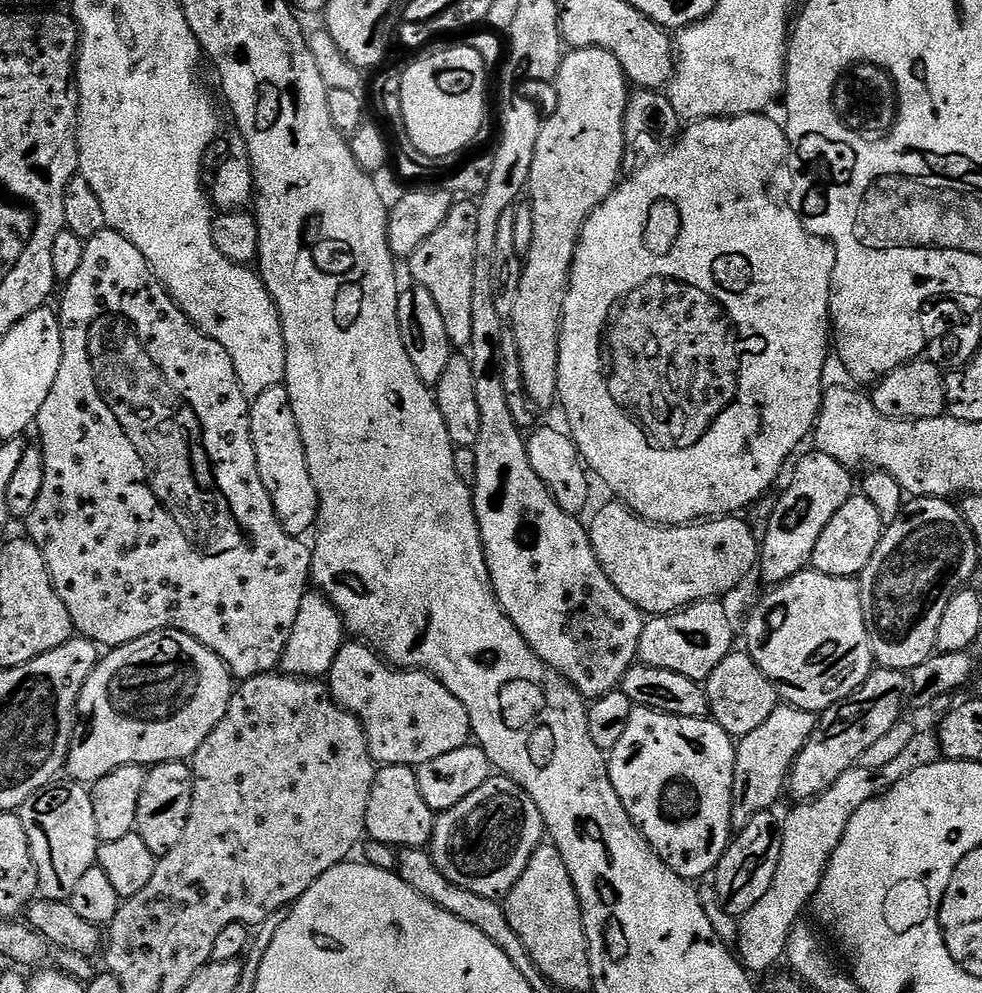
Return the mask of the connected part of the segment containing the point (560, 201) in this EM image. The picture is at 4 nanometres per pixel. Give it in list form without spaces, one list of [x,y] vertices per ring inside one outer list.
[[[601,48],[571,49],[560,61],[560,69],[556,75],[554,87],[556,87],[556,109],[553,110],[552,117],[549,120],[547,117],[540,125],[538,146],[534,146],[534,166],[530,166],[530,178],[526,189],[526,200],[527,203],[531,204],[532,213],[534,214],[534,242],[530,242],[530,250],[522,260],[524,269],[522,270],[522,278],[518,282],[518,299],[514,302],[514,310],[510,317],[510,334],[518,346],[518,356],[522,362],[523,382],[527,386],[527,394],[531,397],[532,404],[538,410],[552,407],[555,409],[558,404],[558,346],[560,345],[560,323],[562,323],[564,303],[568,293],[568,279],[572,273],[574,254],[576,253],[576,247],[580,245],[580,235],[584,229],[584,223],[588,221],[588,216],[594,209],[599,208],[600,203],[616,189],[617,184],[622,179],[620,171],[624,168],[624,143],[626,143],[624,119],[628,113],[628,101],[630,99],[628,75],[622,70],[618,58],[614,58],[614,54],[610,54],[610,50],[602,50]]]

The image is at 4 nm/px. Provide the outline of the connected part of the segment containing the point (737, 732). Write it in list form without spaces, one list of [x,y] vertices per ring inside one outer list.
[[[733,650],[726,658],[722,658],[722,662],[718,662],[716,669],[707,678],[706,695],[711,719],[724,727],[729,736],[733,738],[750,734],[750,730],[758,730],[758,726],[762,726],[762,722],[766,722],[766,718],[770,718],[770,714],[774,714],[774,710],[781,703],[775,684],[768,681],[766,674],[762,674],[760,667],[752,661],[752,657],[744,650],[740,650],[740,652]]]

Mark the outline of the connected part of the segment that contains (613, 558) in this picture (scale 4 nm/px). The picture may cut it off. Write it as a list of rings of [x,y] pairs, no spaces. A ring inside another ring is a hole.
[[[611,502],[612,504],[604,504],[601,506],[600,509],[596,512],[596,517],[593,518],[592,524],[589,523],[587,525],[588,529],[588,537],[590,538],[590,542],[594,546],[594,554],[598,558],[598,562],[602,566],[602,570],[606,574],[606,578],[610,578],[610,582],[614,586],[614,590],[618,590],[618,594],[622,594],[622,598],[626,598],[632,605],[638,609],[640,609],[641,612],[647,614],[649,617],[653,616],[668,616],[671,614],[671,612],[679,612],[681,608],[688,608],[691,606],[691,604],[696,604],[700,600],[714,600],[717,598],[724,598],[724,595],[727,594],[727,592],[732,592],[735,590],[736,587],[739,586],[740,583],[743,582],[744,579],[747,578],[748,575],[753,575],[754,569],[757,567],[758,564],[758,536],[756,533],[756,536],[754,533],[752,533],[752,528],[750,525],[747,524],[746,521],[740,520],[744,518],[737,518],[735,515],[726,516],[723,518],[709,518],[703,522],[697,522],[694,524],[677,524],[675,526],[665,526],[663,524],[651,524],[649,520],[643,520],[641,516],[635,516],[627,507],[625,504],[621,504],[619,502]]]

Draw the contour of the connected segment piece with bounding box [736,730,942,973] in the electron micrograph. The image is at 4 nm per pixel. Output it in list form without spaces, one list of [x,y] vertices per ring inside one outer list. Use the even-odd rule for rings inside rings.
[[[917,730],[914,738],[910,738],[910,743],[906,745],[906,750],[902,750],[902,754],[894,758],[894,762],[877,768],[857,766],[846,770],[842,778],[838,778],[838,782],[830,786],[830,790],[815,796],[812,800],[797,803],[796,809],[788,817],[783,817],[780,859],[774,880],[762,899],[737,921],[736,954],[745,968],[756,973],[772,967],[779,959],[783,959],[787,951],[789,933],[799,923],[800,914],[820,888],[829,858],[843,838],[846,826],[858,810],[858,806],[870,802],[875,796],[883,796],[888,789],[902,782],[906,774],[922,766],[930,766],[940,759],[942,753],[939,739],[933,733],[931,736],[924,730]]]

